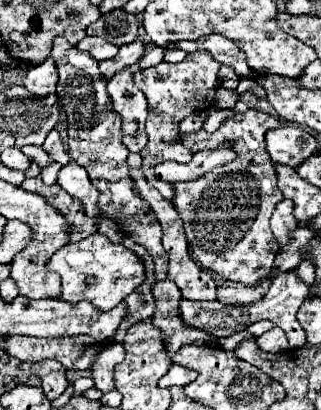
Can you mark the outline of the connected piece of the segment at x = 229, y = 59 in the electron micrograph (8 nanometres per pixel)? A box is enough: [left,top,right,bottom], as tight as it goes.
[168,35,252,77]

